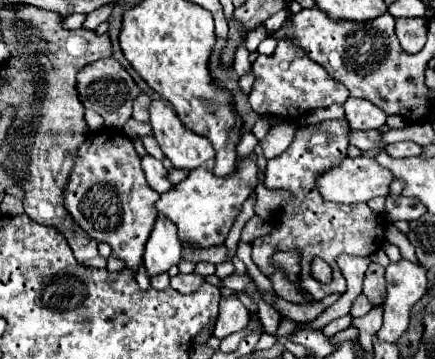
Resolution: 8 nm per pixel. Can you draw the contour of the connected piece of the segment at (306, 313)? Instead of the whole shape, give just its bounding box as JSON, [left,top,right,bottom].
[278,294,340,322]

